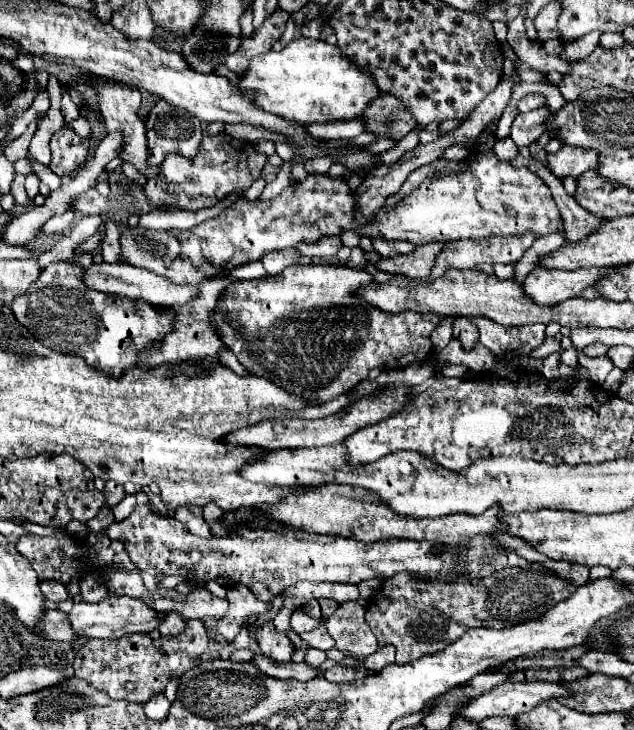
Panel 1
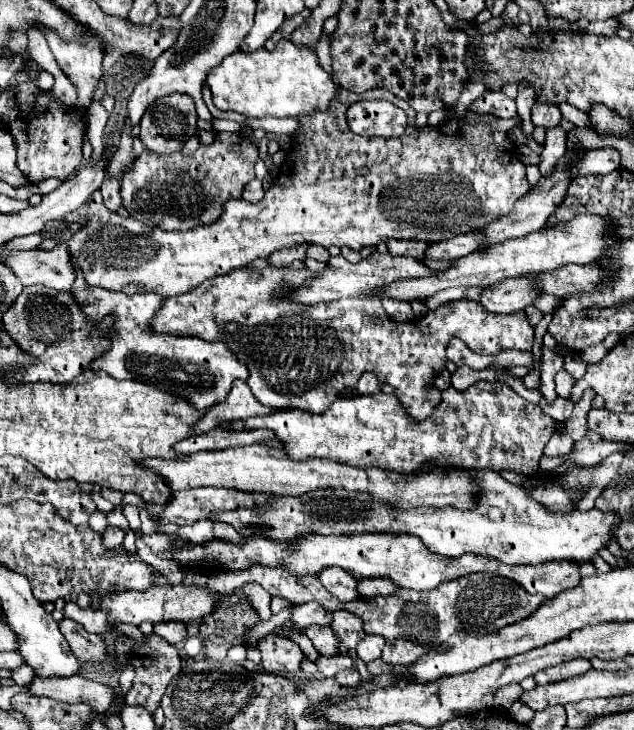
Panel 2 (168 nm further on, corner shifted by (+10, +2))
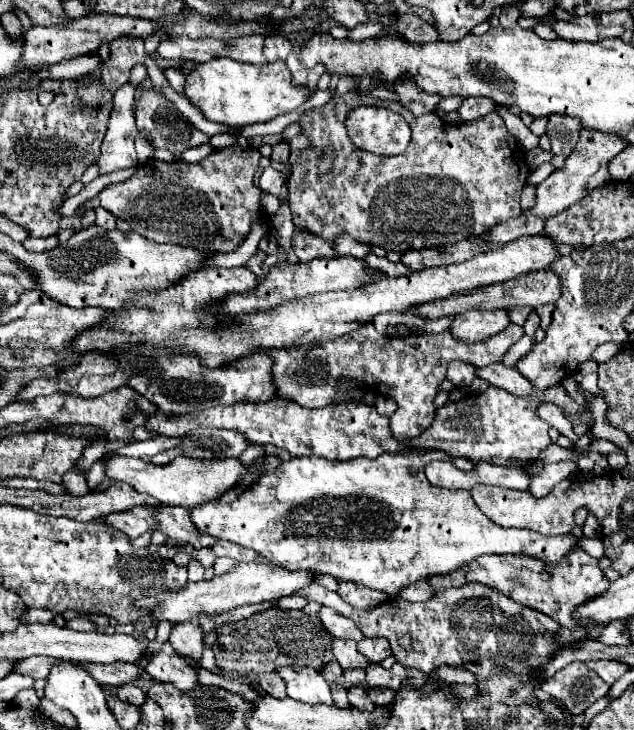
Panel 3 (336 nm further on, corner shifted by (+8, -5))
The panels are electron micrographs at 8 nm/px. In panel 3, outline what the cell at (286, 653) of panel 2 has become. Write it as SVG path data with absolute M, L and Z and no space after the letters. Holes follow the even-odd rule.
M284 666L274 670L286 680L288 696L304 704L328 704L332 706L332 694L328 682L310 666Z

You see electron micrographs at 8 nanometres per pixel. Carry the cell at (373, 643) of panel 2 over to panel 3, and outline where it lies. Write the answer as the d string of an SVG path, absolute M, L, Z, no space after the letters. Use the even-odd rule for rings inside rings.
M364 638L358 642L358 648L360 648L360 654L368 656L368 660L372 660L376 664L392 654L386 638Z

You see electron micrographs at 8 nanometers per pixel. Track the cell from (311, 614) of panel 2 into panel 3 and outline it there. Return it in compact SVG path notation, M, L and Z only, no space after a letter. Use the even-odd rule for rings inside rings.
M322 608L322 610L318 612L318 616L320 616L324 628L326 628L334 638L352 638L352 640L362 640L362 638L364 638L364 634L360 632L360 628L356 628L356 624L354 624L350 618L338 614L338 612L332 610L332 608Z

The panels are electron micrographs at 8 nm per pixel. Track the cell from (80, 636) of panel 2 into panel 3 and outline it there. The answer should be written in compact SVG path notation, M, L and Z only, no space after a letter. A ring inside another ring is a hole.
M84 664L84 668L92 674L98 684L122 686L136 680L142 674L138 664Z

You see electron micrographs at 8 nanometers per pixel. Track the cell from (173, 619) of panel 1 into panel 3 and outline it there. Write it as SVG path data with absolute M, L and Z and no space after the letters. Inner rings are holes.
M198 620L176 624L170 632L168 642L174 646L176 652L180 652L186 658L192 658L200 662L202 650L204 650L204 632L198 624Z

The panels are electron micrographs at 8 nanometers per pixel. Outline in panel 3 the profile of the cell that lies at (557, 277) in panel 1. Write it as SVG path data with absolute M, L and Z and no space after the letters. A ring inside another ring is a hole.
M484 310L484 312L464 312L464 316L456 316L448 326L448 332L466 344L486 340L502 332L508 326L508 312L504 310Z

